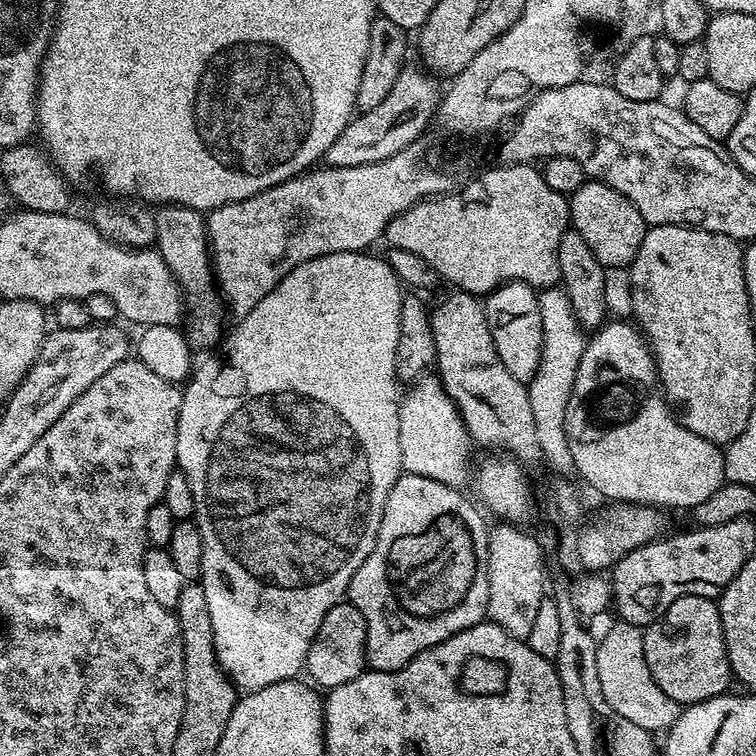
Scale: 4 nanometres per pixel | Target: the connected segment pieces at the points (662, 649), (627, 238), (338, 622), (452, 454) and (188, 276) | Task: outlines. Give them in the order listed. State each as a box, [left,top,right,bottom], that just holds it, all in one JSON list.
[[643,596,734,706],[568,179,646,269],[307,602,367,690],[400,374,474,488],[155,204,226,350]]

